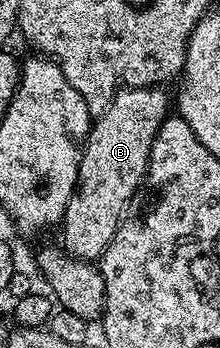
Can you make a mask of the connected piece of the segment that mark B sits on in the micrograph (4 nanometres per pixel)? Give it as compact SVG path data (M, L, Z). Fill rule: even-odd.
M159 86L120 88L104 112L98 113L83 145L79 181L63 215L61 247L79 260L95 262L113 242L127 207L146 175L155 135L169 115L167 96Z

